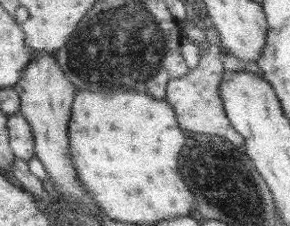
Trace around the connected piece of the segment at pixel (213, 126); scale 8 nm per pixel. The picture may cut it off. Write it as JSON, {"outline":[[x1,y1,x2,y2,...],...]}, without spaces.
{"outline":[[215,45,205,46,199,67,192,68,190,73,181,79,172,79,168,85,167,101,178,115,179,125,189,134,204,134,205,137,219,137,243,145,245,138,237,131,228,118,220,87,224,75,229,73,223,67,224,49]]}

